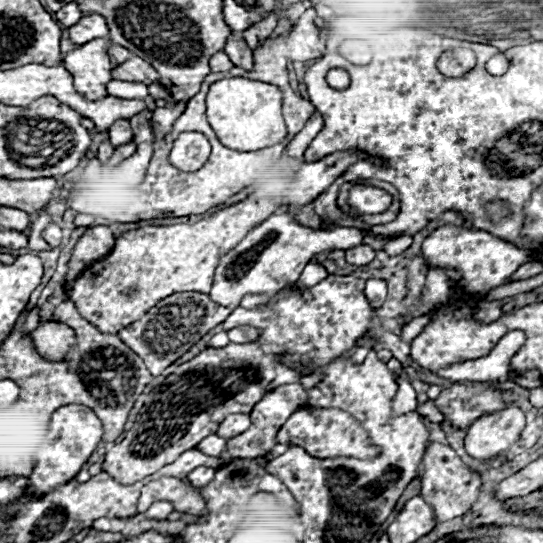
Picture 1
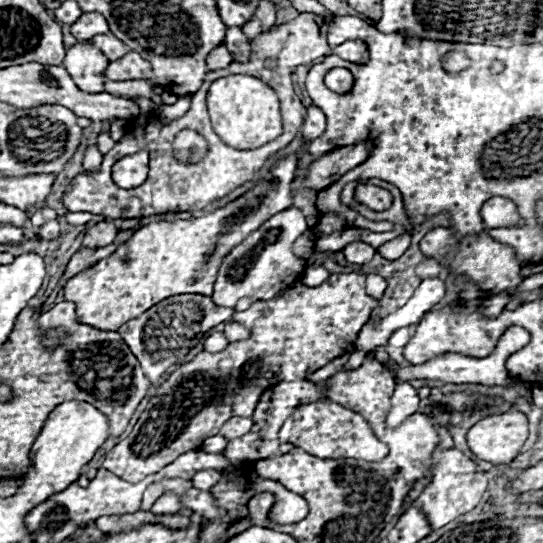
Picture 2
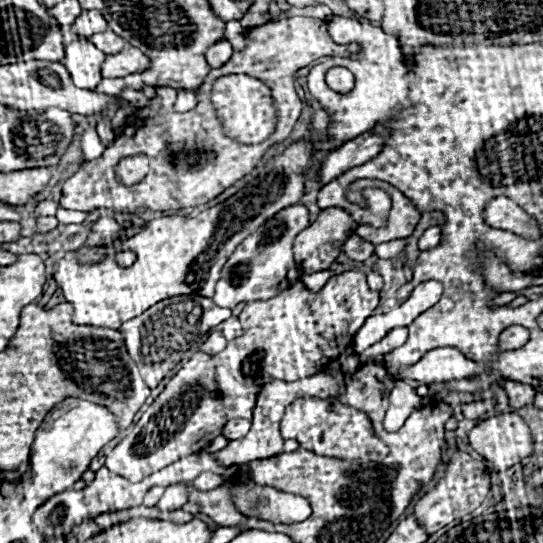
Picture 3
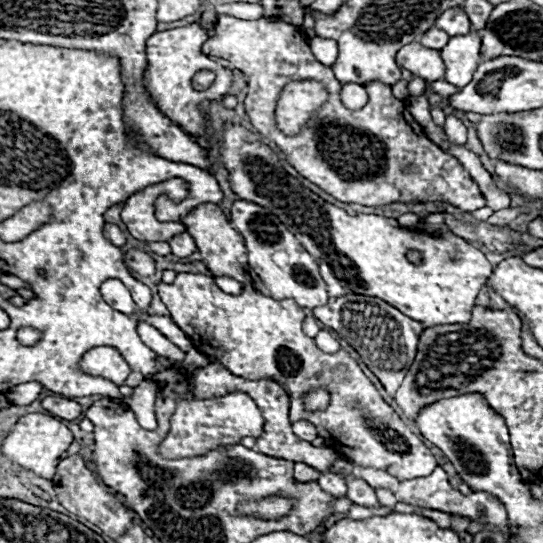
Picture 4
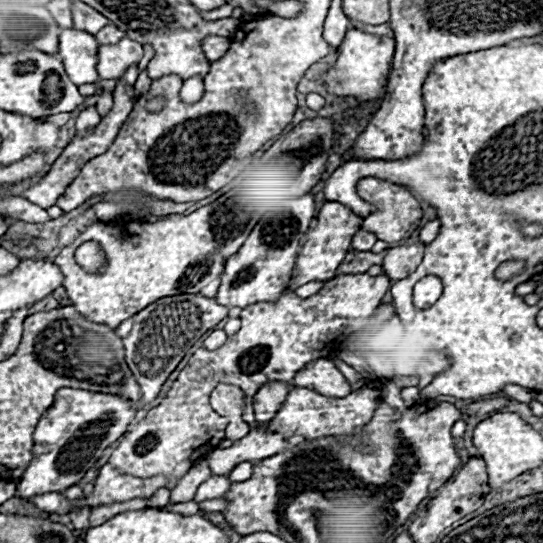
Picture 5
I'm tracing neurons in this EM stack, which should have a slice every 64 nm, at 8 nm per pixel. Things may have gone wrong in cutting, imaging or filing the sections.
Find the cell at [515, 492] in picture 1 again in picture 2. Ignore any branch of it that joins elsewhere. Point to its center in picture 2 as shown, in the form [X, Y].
[542, 473]

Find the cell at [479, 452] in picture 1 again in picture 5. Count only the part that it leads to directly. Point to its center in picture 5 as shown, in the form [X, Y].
[509, 446]

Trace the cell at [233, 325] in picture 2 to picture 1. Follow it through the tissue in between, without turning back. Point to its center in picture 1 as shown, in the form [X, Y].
[242, 335]

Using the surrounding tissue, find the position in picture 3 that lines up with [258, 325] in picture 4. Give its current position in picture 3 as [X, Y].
[284, 325]

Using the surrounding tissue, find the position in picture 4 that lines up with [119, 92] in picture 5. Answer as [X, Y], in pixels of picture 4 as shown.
[423, 92]

